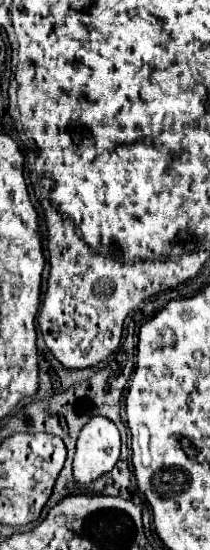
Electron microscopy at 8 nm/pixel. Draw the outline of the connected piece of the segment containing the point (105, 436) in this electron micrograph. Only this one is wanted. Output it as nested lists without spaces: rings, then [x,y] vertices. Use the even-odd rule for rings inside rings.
[[[104,416],[92,418],[76,440],[74,476],[88,484],[98,476],[110,472],[120,458],[120,432],[116,424]]]

